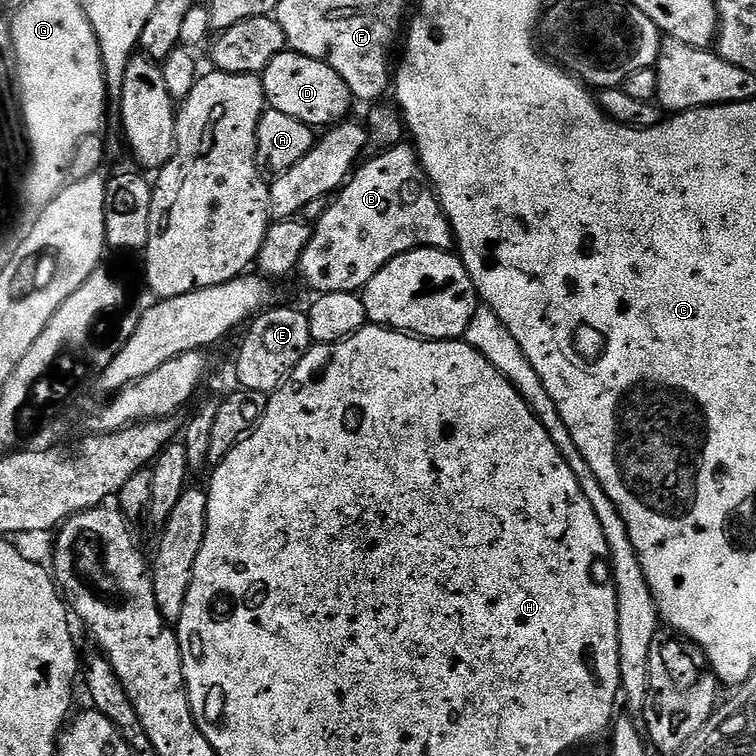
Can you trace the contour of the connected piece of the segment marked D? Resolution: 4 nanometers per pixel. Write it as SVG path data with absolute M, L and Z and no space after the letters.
M291 50L280 52L266 66L262 73L264 99L268 108L282 110L298 122L306 122L314 130L324 130L349 119L348 111L354 105L354 97L346 82L330 70L327 62L306 58Z

